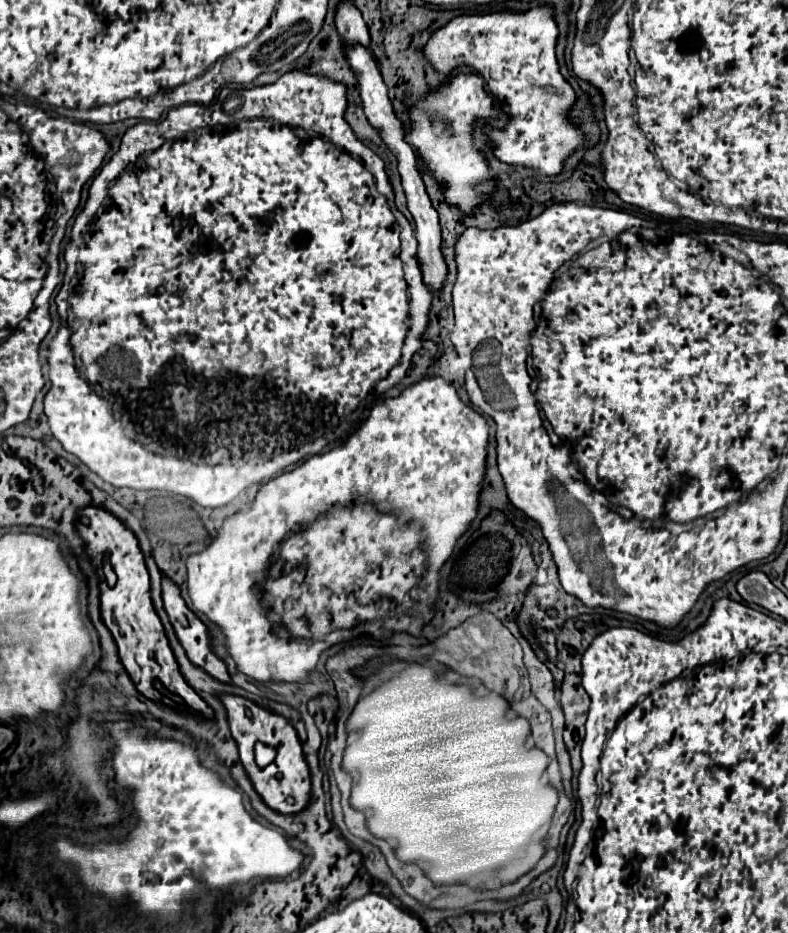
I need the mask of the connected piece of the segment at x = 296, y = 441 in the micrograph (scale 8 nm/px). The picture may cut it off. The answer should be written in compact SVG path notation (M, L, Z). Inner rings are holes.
M290 70L290 72L282 74L276 82L272 82L272 84L264 84L264 86L252 86L252 88L232 88L232 86L224 86L224 88L220 90L218 98L216 98L214 102L210 102L208 106L204 106L204 104L202 104L202 106L200 106L200 104L186 104L186 106L180 106L180 108L170 110L168 116L166 116L162 122L140 122L140 124L128 128L128 130L124 132L124 136L122 136L122 142L120 142L118 152L114 152L114 156L110 158L110 162L102 166L102 170L98 172L98 176L94 176L94 180L92 180L92 184L90 184L90 190L88 190L88 200L86 200L84 208L74 216L74 224L72 224L72 232L70 232L69 238L70 242L66 244L63 251L63 257L67 267L63 275L63 283L54 298L62 323L58 333L52 338L52 342L50 342L50 346L48 346L48 366L50 366L50 370L48 370L48 378L50 378L50 390L48 390L46 396L44 396L44 414L46 414L46 418L48 418L48 426L50 426L52 436L64 446L64 450L70 452L70 454L74 454L74 456L78 456L78 458L80 458L92 472L96 472L102 480L106 480L106 482L110 482L112 486L118 486L118 488L132 488L132 490L162 490L162 492L170 492L170 494L180 494L180 496L186 496L186 498L194 500L196 504L200 504L200 506L204 506L204 508L226 506L226 504L230 504L240 492L248 490L252 484L262 484L264 480L270 480L270 478L276 476L280 470L284 470L284 468L288 468L288 466L294 466L296 462L300 462L302 458L308 458L310 454L320 454L330 442L338 442L340 438L344 438L346 434L350 434L350 432L354 430L356 424L350 424L350 420L346 420L346 418L358 408L358 404L360 404L372 390L382 396L384 392L392 390L392 388L406 376L406 370L408 370L408 366L410 366L410 358L412 358L414 352L420 348L422 334L426 332L426 328L428 328L428 324L430 324L432 292L428 290L428 286L426 286L424 280L422 280L422 268L420 268L418 258L416 258L418 242L416 242L416 236L414 236L414 230L412 230L410 222L408 222L406 216L404 216L402 212L398 212L398 208L396 208L394 190L392 190L390 178L388 178L388 174L386 174L386 170L384 170L384 162L382 162L382 158L380 158L378 154L374 154L368 146L364 146L364 144L356 138L352 126L344 120L344 112L346 112L346 108L348 108L348 98L346 98L346 94L348 94L348 86L346 86L346 84L336 82L336 80L330 80L330 78L326 78L326 76L306 74L306 72L302 72L302 70ZM74 358L76 358L76 366L78 366L80 374L86 376L86 380L96 388L96 392L94 392L94 390L80 378L80 374L78 374L78 370L76 370L76 366L74 366Z

